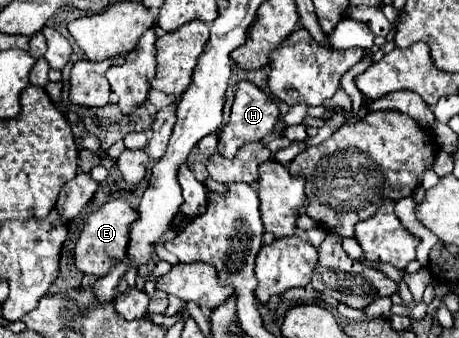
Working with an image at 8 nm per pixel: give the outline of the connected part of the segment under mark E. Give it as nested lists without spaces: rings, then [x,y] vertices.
[[[110,200],[100,210],[90,214],[84,220],[82,234],[74,248],[74,264],[80,272],[92,274],[96,278],[102,278],[108,274],[108,270],[126,258],[126,246],[128,246],[128,226],[138,218],[138,212],[126,202],[126,200]]]

